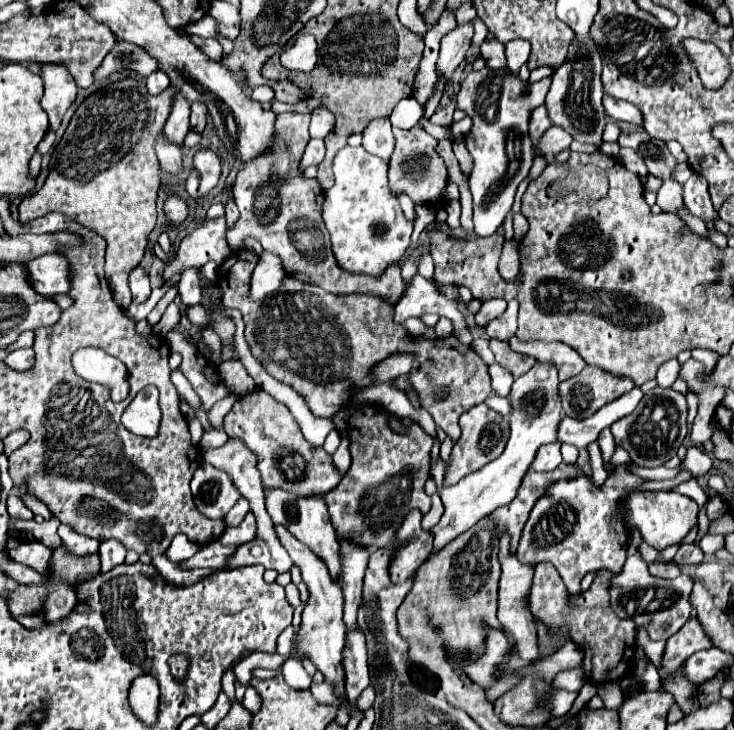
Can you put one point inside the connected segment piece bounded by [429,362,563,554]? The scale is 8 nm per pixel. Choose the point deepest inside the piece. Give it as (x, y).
(537, 410)

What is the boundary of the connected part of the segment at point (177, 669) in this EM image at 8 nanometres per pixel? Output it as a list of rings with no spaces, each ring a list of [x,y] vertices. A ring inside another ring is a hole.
[[[171,656],[169,668],[171,668],[171,674],[175,676],[175,680],[179,680],[179,682],[185,680],[185,676],[187,676],[187,664],[189,664],[189,660],[185,656]]]

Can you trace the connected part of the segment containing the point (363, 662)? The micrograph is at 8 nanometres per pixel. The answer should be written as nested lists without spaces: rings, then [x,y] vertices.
[[[347,630],[347,648],[343,650],[343,672],[345,672],[345,692],[353,704],[359,694],[371,684],[367,648],[363,630]]]

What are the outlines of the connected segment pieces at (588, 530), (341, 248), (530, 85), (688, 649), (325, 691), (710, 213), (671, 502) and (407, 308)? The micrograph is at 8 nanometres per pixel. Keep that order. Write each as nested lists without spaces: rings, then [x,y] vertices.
[[[619,466],[613,476],[607,478],[605,486],[597,490],[593,482],[585,476],[575,480],[555,480],[547,494],[539,498],[529,514],[529,520],[523,528],[523,536],[517,548],[521,562],[537,564],[551,562],[559,570],[569,596],[575,598],[581,594],[581,578],[587,572],[595,570],[613,570],[619,572],[625,564],[627,552],[627,524],[615,516],[617,502],[635,486],[645,480],[631,474],[625,466]]]
[[[345,146],[337,152],[333,160],[333,172],[335,172],[335,184],[331,190],[325,192],[325,202],[323,202],[323,220],[331,234],[333,254],[339,266],[347,272],[381,276],[389,264],[403,260],[409,240],[411,240],[411,232],[413,232],[413,224],[403,216],[399,200],[389,190],[387,162],[379,160],[373,154],[367,154],[363,146],[357,146],[357,148]]]
[[[487,66],[481,70],[469,70],[469,74],[465,76],[461,84],[461,90],[457,94],[457,108],[463,108],[473,120],[473,126],[465,138],[465,144],[475,162],[473,172],[469,176],[469,190],[473,194],[473,224],[475,224],[477,236],[495,234],[495,230],[503,224],[503,218],[513,206],[517,186],[527,178],[531,170],[535,154],[533,154],[533,144],[529,138],[529,116],[537,106],[545,104],[549,86],[551,86],[551,77],[543,78],[539,82],[525,82],[515,72],[491,70]]]
[[[693,616],[685,622],[685,626],[677,634],[673,634],[667,640],[667,648],[663,654],[663,670],[667,672],[677,670],[683,666],[683,660],[687,660],[693,652],[707,650],[711,646],[713,646],[711,638],[703,632],[703,626]]]
[[[327,682],[311,684],[311,692],[313,692],[313,696],[315,696],[321,704],[339,704],[337,696],[333,694],[333,688],[331,688]]]
[[[695,174],[691,176],[685,184],[683,184],[683,202],[685,206],[689,206],[689,210],[699,216],[701,220],[715,220],[717,212],[711,204],[711,196],[709,196],[709,186],[707,180],[703,180],[703,176]]]
[[[633,492],[627,496],[633,522],[641,532],[643,542],[653,546],[655,550],[665,550],[667,546],[679,544],[693,524],[697,524],[697,504],[677,492]]]
[[[415,274],[403,294],[403,298],[395,304],[395,322],[403,324],[403,320],[411,316],[421,316],[421,314],[436,313],[441,317],[446,317],[453,322],[455,336],[463,344],[471,344],[473,336],[469,332],[469,326],[465,322],[463,312],[459,310],[455,300],[445,298],[431,280],[423,278],[421,274]]]

